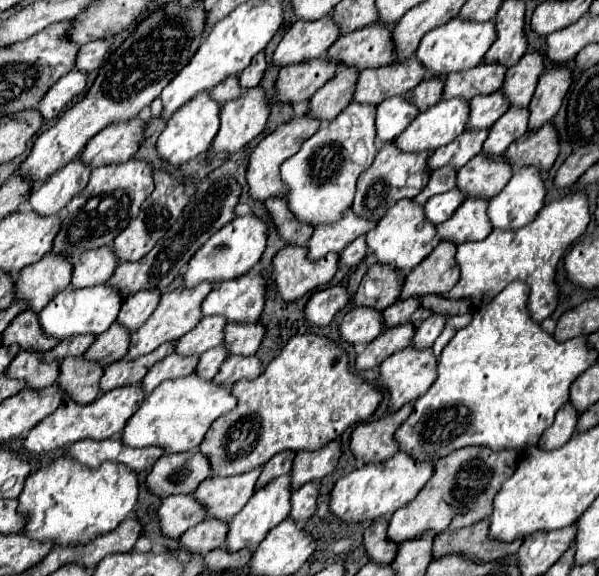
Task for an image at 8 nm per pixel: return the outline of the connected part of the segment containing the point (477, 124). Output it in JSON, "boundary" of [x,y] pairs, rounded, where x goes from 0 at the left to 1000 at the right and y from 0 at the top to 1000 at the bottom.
{"boundary":[[[835,156],[815,167],[788,170],[778,226],[815,226],[848,188],[848,174]]]}

